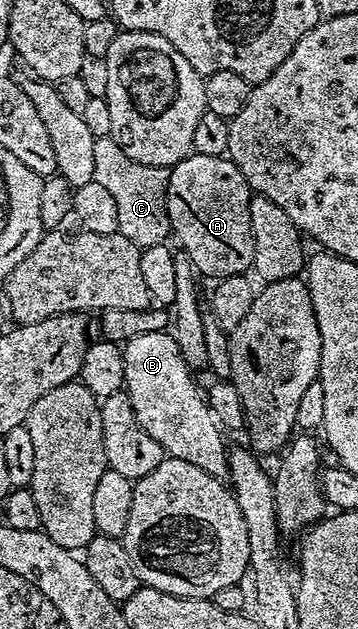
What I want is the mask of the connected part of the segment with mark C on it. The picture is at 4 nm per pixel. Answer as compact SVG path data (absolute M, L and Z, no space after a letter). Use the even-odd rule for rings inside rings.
M110 136L94 140L94 179L115 198L119 210L118 232L140 249L165 242L171 234L167 217L166 195L169 170L165 167L141 165L133 161Z

